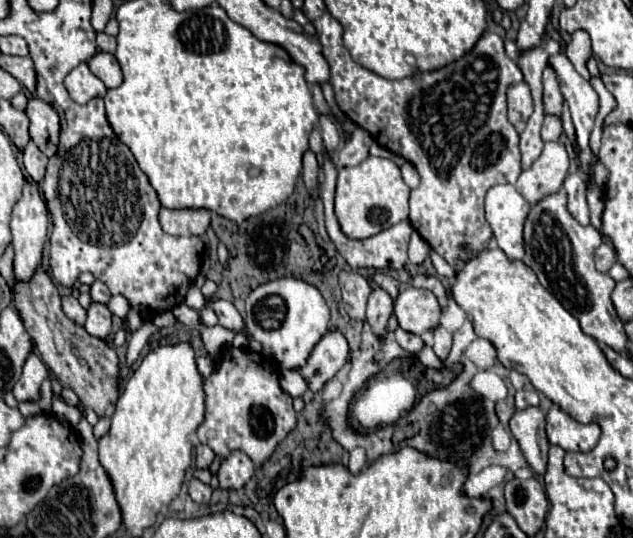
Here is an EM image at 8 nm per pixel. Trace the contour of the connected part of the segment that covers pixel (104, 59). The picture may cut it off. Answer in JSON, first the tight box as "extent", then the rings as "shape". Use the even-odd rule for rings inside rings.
{"extent":[88,51,124,87],"shape":[[[104,51],[96,53],[96,55],[88,61],[88,67],[90,67],[90,71],[92,71],[98,79],[104,81],[106,87],[118,87],[118,85],[124,81],[122,69],[120,69],[116,57],[110,55],[110,53],[104,53]]]}

